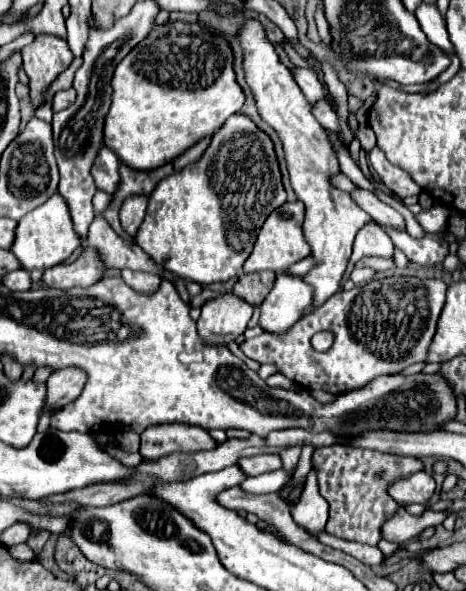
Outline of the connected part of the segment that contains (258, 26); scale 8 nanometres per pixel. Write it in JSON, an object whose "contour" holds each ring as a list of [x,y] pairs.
{"contour":[[[247,16],[239,24],[235,38],[243,50],[243,72],[253,92],[253,98],[257,102],[257,110],[261,118],[281,138],[291,186],[297,198],[305,204],[307,216],[303,224],[303,234],[307,244],[311,246],[311,258],[315,260],[315,266],[305,276],[301,276],[313,288],[313,304],[303,312],[303,316],[307,316],[309,312],[325,304],[329,296],[341,290],[341,280],[347,270],[349,256],[353,252],[355,234],[361,230],[361,224],[365,224],[365,220],[373,220],[373,218],[365,216],[365,210],[361,210],[351,200],[349,194],[335,190],[329,184],[329,176],[339,172],[335,152],[329,144],[325,128],[311,114],[311,104],[305,100],[303,92],[297,88],[297,82],[293,80],[291,70],[279,60],[275,44],[267,38],[263,24],[257,18]]]}

